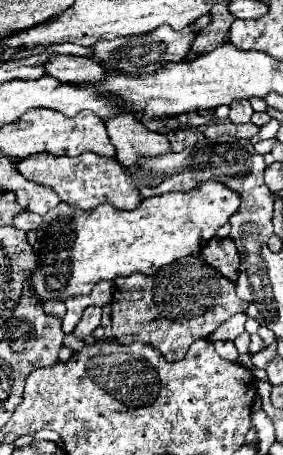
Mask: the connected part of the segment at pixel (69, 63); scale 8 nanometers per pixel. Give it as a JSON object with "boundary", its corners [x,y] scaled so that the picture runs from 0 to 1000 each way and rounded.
{"boundary":[[[187,121],[159,147],[166,165],[208,174],[216,182],[258,187],[343,187],[364,178],[371,165],[371,152],[307,125]]]}

